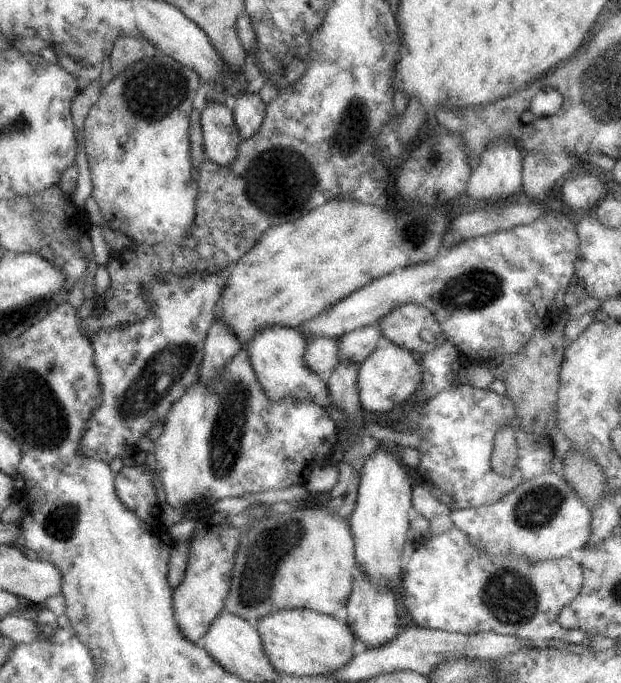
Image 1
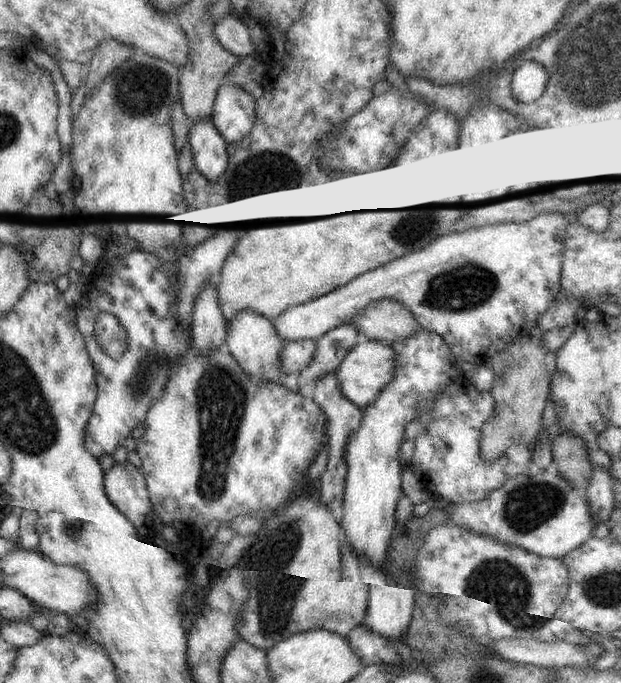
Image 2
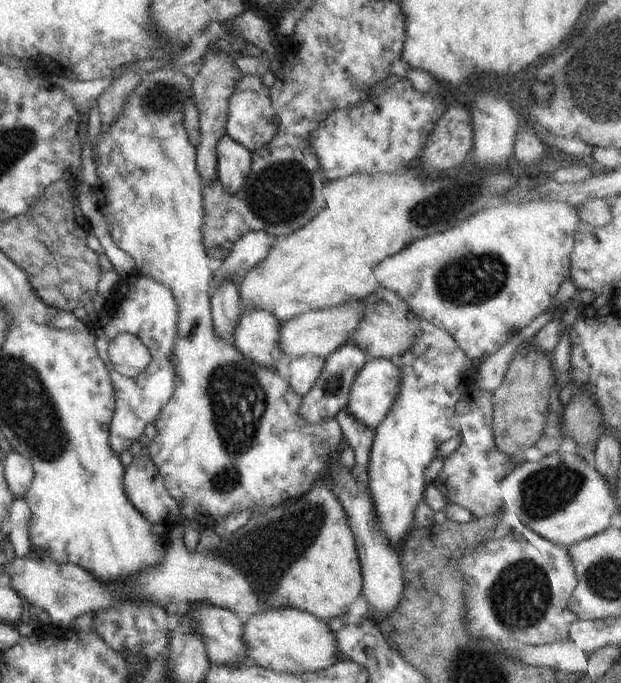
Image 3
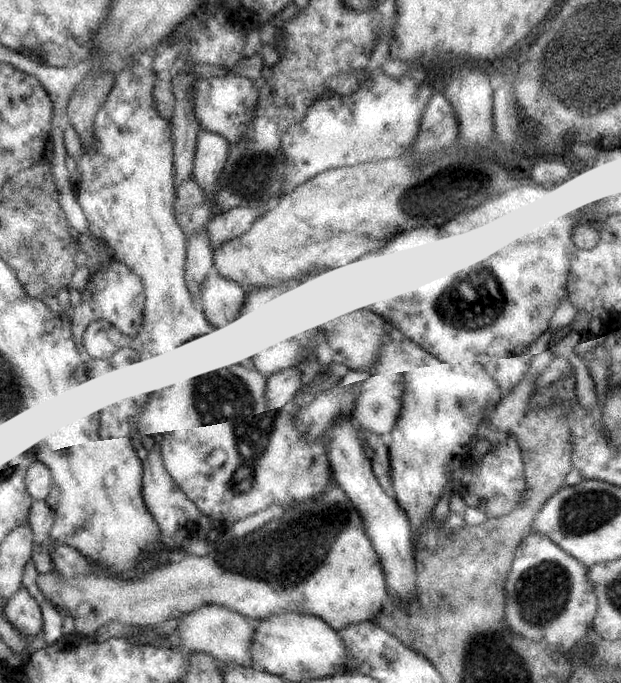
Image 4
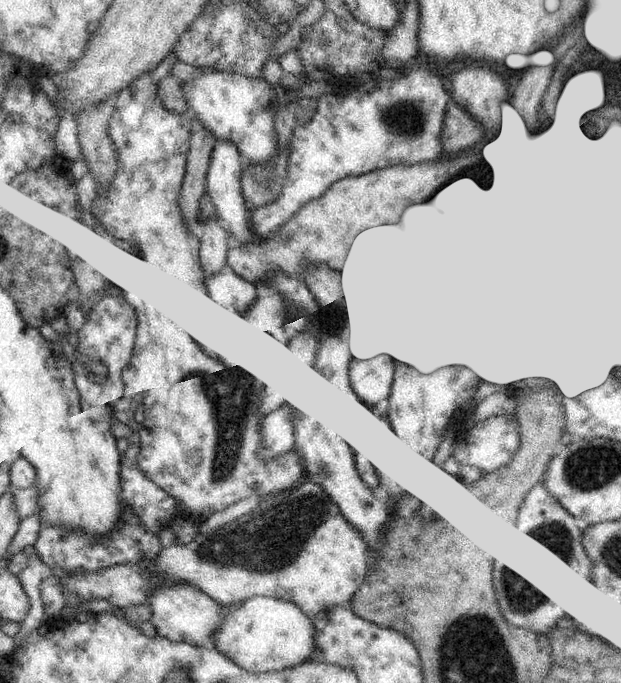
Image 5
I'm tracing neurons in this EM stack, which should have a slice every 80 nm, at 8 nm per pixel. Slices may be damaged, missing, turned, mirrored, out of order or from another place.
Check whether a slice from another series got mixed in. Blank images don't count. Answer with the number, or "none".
none

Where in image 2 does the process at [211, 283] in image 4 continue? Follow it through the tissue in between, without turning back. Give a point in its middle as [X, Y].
[250, 339]

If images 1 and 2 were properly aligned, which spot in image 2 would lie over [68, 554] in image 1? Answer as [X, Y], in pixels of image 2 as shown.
[83, 563]

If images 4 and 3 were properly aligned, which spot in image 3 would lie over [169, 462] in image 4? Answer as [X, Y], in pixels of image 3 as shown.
[153, 459]

